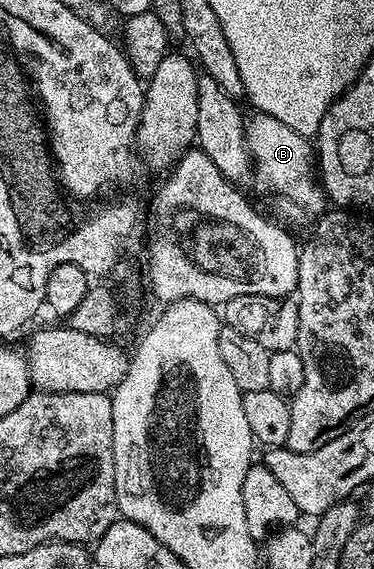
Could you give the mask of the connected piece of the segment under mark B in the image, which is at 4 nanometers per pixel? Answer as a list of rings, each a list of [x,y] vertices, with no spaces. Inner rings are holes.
[[[257,113],[248,118],[245,142],[249,148],[252,176],[257,176],[258,183],[267,192],[312,215],[320,214],[326,208],[325,190],[315,176],[315,149],[310,138],[299,135],[299,131],[291,131],[291,127],[279,123],[279,119],[271,119],[271,115]]]

